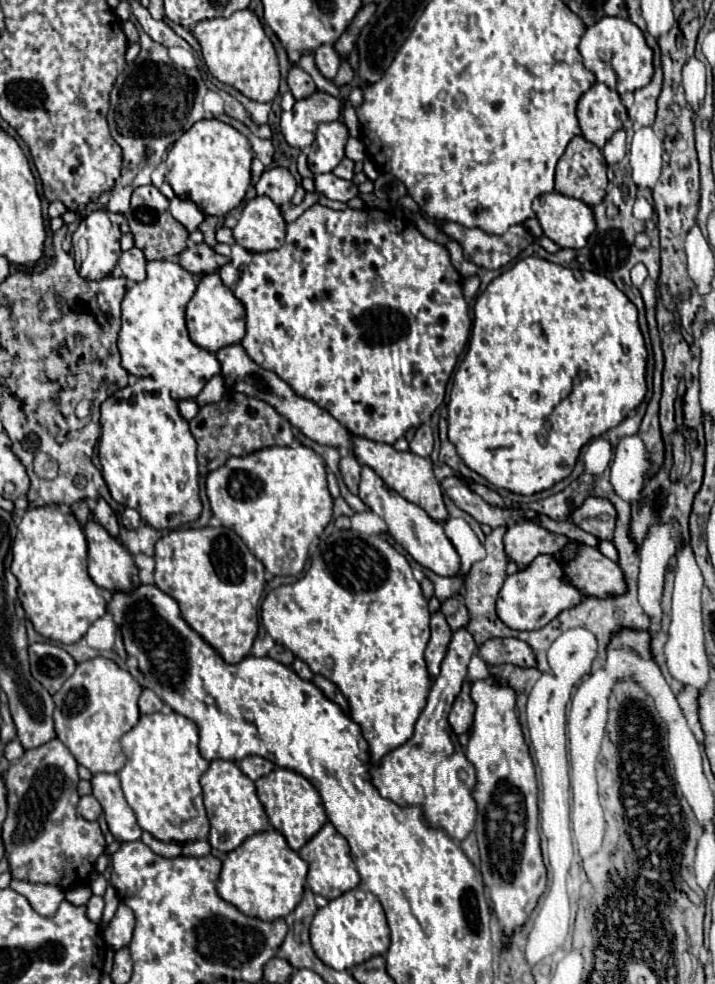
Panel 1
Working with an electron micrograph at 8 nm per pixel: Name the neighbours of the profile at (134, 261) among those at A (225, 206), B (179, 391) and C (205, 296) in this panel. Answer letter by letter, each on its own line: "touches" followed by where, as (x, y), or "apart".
A: apart
B: touches (145, 274)
C: apart

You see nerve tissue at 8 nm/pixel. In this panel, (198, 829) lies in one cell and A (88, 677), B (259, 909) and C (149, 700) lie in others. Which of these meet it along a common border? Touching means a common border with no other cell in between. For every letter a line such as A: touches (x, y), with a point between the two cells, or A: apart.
A: touches (120, 743)
B: apart
C: touches (151, 712)

